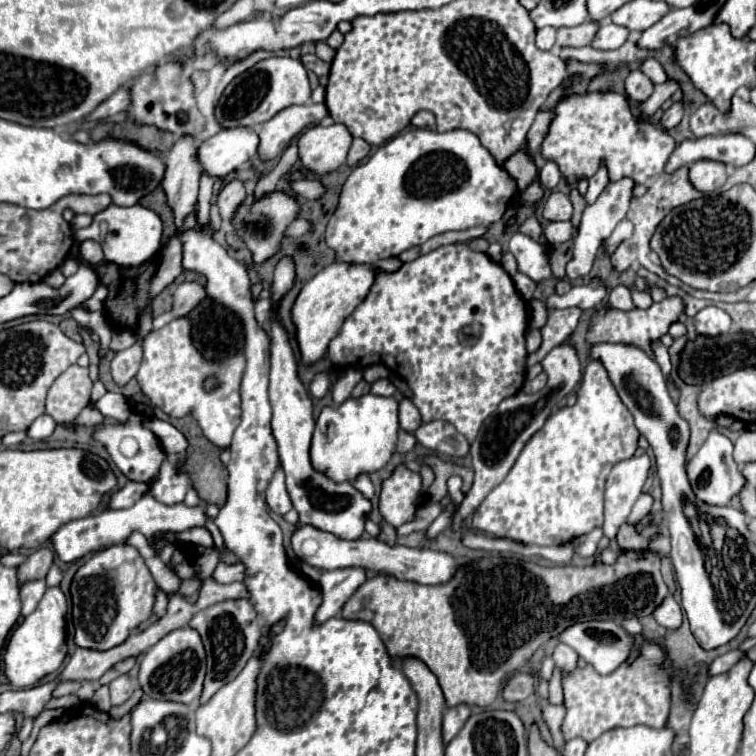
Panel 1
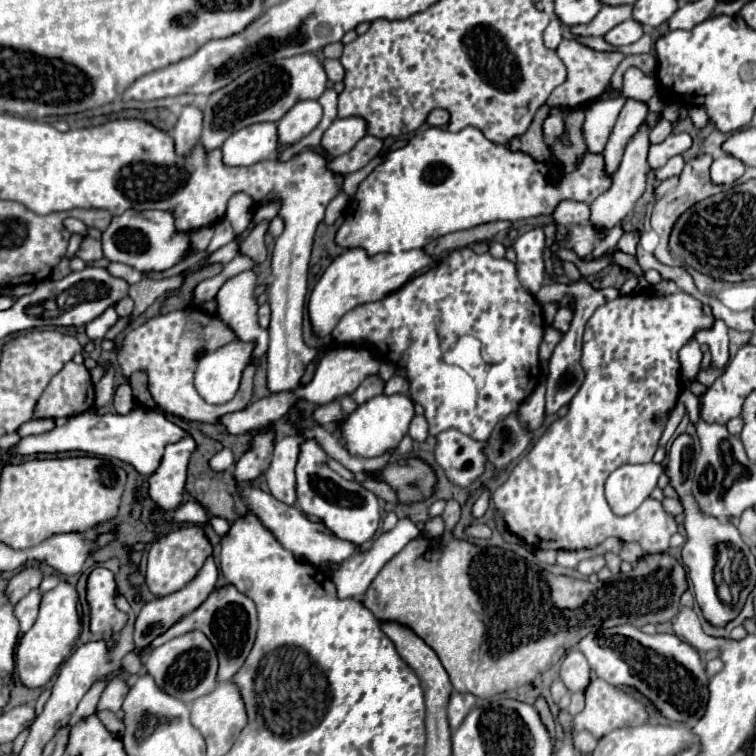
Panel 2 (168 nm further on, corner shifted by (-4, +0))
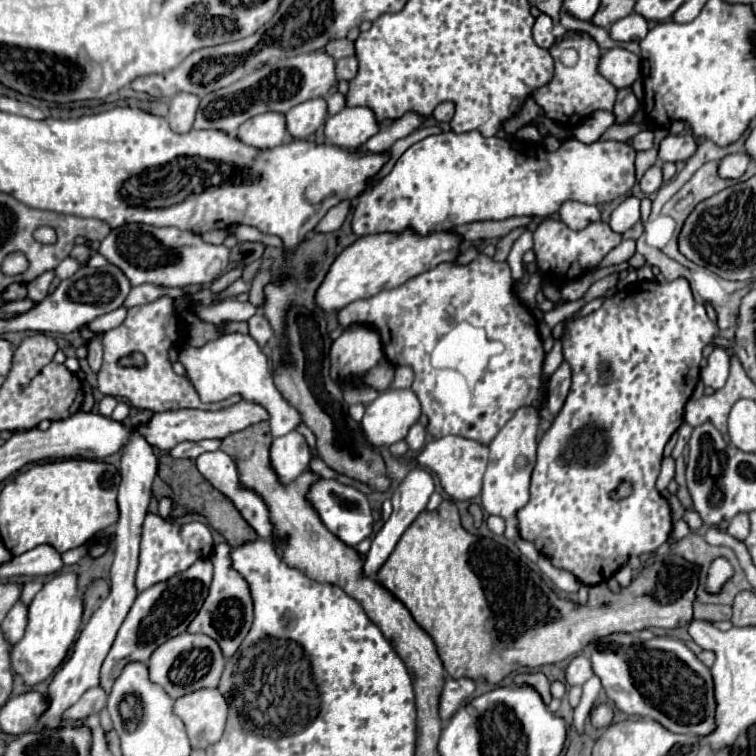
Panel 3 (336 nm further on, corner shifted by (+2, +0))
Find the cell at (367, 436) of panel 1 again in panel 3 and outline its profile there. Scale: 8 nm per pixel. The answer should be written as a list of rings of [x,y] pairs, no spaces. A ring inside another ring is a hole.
[[[388,389],[366,407],[362,429],[372,447],[378,449],[402,441],[420,415],[420,401],[412,389]]]

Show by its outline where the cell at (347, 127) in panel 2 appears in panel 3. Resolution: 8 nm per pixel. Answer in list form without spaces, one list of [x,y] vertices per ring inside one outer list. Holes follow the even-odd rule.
[[[344,107],[340,113],[330,115],[326,121],[326,127],[324,127],[328,141],[338,147],[346,147],[346,149],[362,147],[378,131],[380,131],[380,123],[374,119],[374,111],[370,111],[370,107]]]

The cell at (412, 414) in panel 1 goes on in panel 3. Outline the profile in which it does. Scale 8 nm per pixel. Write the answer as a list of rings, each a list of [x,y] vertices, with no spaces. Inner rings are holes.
[[[416,423],[416,425],[408,431],[408,435],[406,435],[406,443],[408,443],[408,447],[410,447],[412,451],[422,451],[424,439],[426,439],[426,429],[424,429],[420,423]]]

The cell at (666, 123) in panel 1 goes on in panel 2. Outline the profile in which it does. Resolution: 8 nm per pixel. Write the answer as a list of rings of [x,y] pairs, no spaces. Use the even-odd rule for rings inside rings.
[[[660,119],[660,123],[650,131],[650,143],[660,143],[672,133],[672,123],[668,119]]]

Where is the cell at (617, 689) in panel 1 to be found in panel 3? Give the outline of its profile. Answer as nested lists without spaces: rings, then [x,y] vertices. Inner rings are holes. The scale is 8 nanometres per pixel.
[[[604,703],[592,711],[592,723],[594,727],[608,727],[612,723],[612,709]]]

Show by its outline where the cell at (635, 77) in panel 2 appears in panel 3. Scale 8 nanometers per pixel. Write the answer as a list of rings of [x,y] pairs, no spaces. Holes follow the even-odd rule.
[[[606,49],[600,55],[598,71],[602,77],[606,77],[614,87],[630,87],[640,77],[640,57],[622,49]]]

